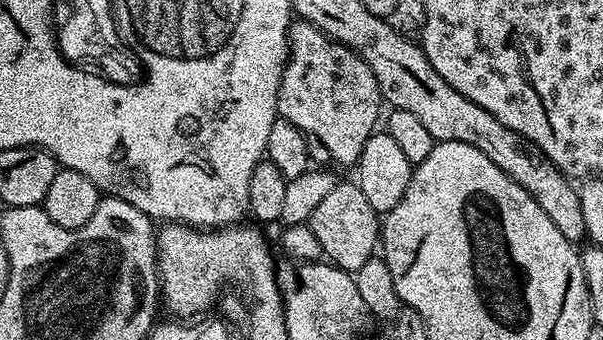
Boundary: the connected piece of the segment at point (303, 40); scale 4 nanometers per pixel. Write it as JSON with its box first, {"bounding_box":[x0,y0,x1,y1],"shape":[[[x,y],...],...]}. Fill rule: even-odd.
{"bounding_box":[277,21,381,168],"shape":[[[297,21],[290,26],[289,59],[277,94],[277,114],[305,135],[314,160],[330,159],[334,168],[352,168],[363,145],[378,130],[381,107],[375,73],[350,47],[328,39],[310,23]]]}

